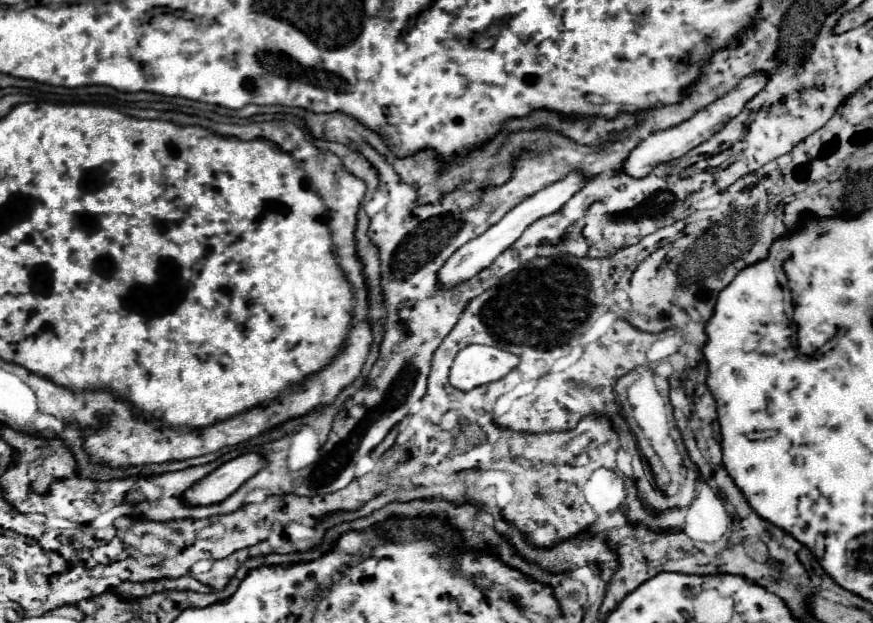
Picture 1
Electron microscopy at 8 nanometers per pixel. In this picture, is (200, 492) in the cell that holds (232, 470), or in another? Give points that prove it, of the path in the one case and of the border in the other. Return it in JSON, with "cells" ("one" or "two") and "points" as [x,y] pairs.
{"cells":"one","points":[[221,484]]}

